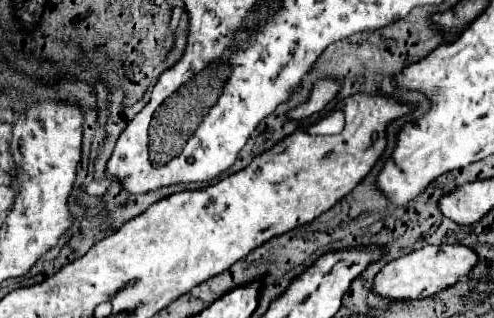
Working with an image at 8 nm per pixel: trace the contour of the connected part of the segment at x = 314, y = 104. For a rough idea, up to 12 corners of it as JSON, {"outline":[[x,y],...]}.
{"outline":[[320,80],[308,104],[292,110],[290,118],[300,120],[320,112],[336,94],[338,84]]}

